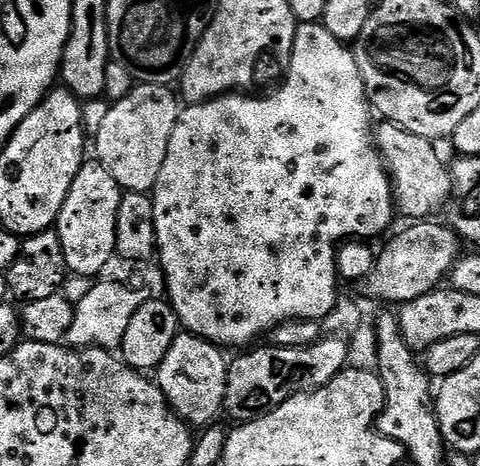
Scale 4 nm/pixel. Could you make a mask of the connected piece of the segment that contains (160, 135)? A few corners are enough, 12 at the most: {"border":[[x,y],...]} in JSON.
{"border":[[137,83],[110,104],[95,157],[124,192],[152,194],[182,106]]}

